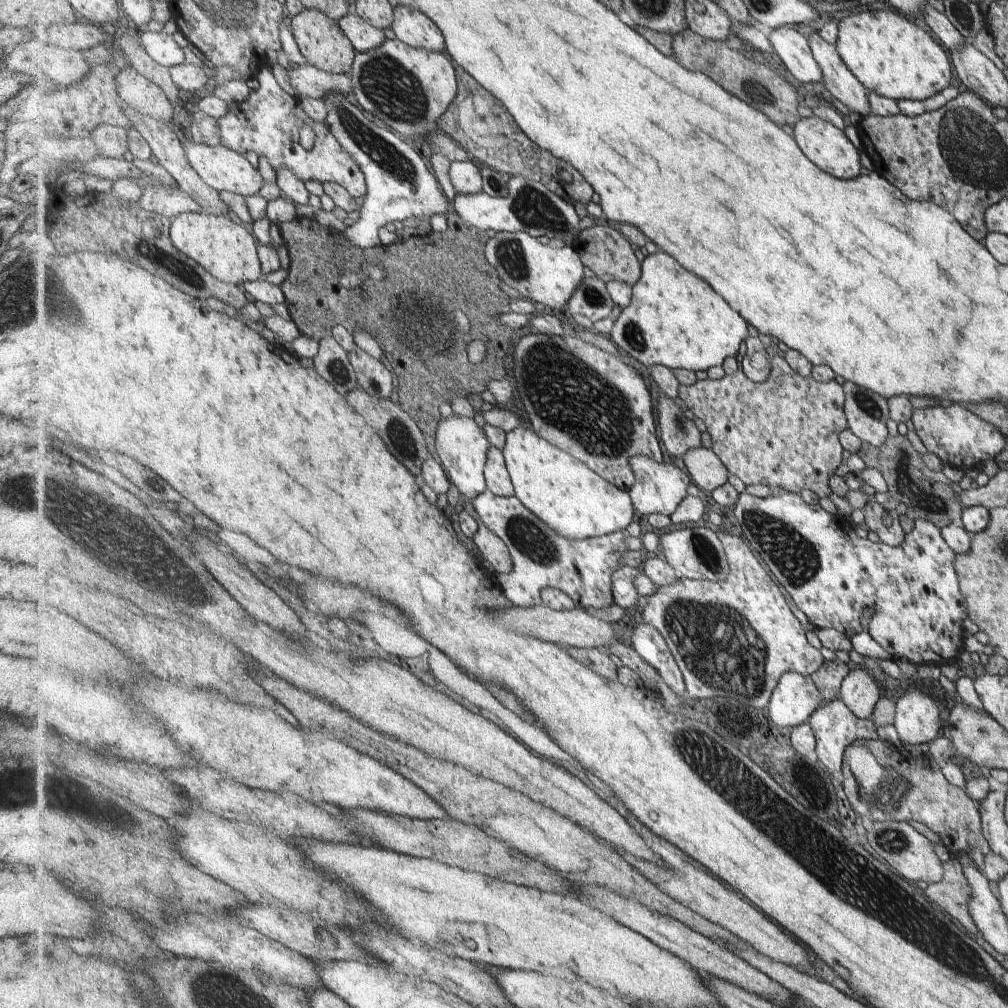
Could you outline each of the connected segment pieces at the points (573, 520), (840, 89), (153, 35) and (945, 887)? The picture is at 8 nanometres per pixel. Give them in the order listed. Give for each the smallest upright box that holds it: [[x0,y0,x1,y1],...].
[[504,424,635,540],[810,34,872,119],[138,31,185,70],[925,859,978,932]]

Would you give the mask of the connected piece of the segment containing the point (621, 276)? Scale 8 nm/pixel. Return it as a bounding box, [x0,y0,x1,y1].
[573,225,642,286]

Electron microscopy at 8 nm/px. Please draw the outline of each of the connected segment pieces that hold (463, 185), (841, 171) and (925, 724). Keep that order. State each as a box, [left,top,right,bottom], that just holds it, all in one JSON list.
[[448,159,484,195],[793,116,863,180],[892,687,943,745]]

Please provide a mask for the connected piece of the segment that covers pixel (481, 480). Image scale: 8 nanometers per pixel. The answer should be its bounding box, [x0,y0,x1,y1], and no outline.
[435,415,492,500]

